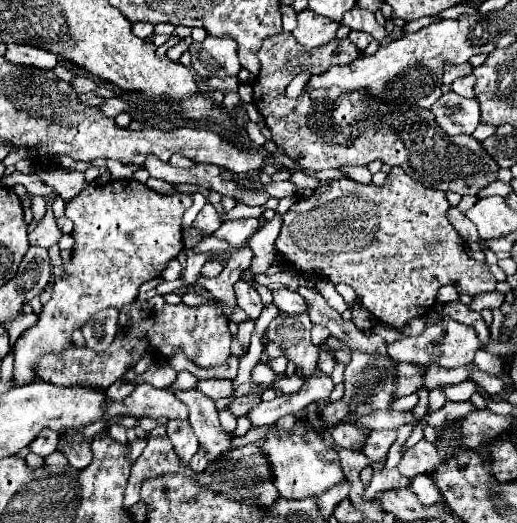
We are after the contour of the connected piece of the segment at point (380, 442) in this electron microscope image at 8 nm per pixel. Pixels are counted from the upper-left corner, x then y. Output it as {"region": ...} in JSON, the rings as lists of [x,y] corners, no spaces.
{"region":[[[371,431],[371,435],[365,441],[363,453],[373,461],[385,459],[393,441],[395,441],[395,431]]]}

